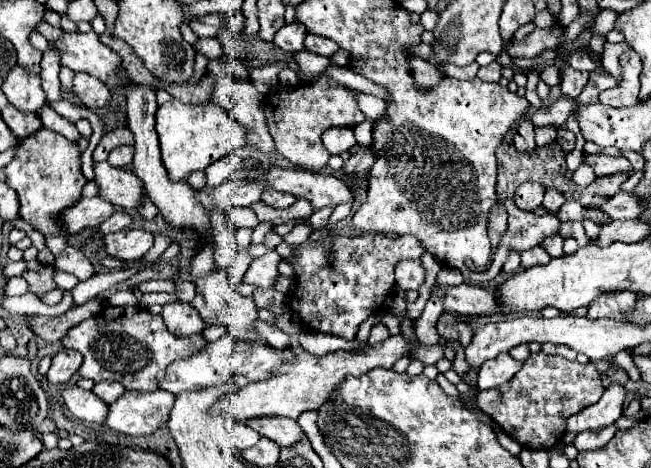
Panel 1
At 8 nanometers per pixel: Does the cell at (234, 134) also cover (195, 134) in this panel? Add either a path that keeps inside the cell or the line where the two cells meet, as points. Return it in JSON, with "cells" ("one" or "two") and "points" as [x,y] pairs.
{"cells":"one","points":[[214,135]]}

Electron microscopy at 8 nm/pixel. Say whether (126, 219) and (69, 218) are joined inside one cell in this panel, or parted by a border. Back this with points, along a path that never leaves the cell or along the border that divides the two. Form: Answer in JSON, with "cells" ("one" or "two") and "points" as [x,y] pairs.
{"cells":"two","points":[[97,231],[98,228],[109,217],[111,217],[111,215],[114,215],[117,212]]}

